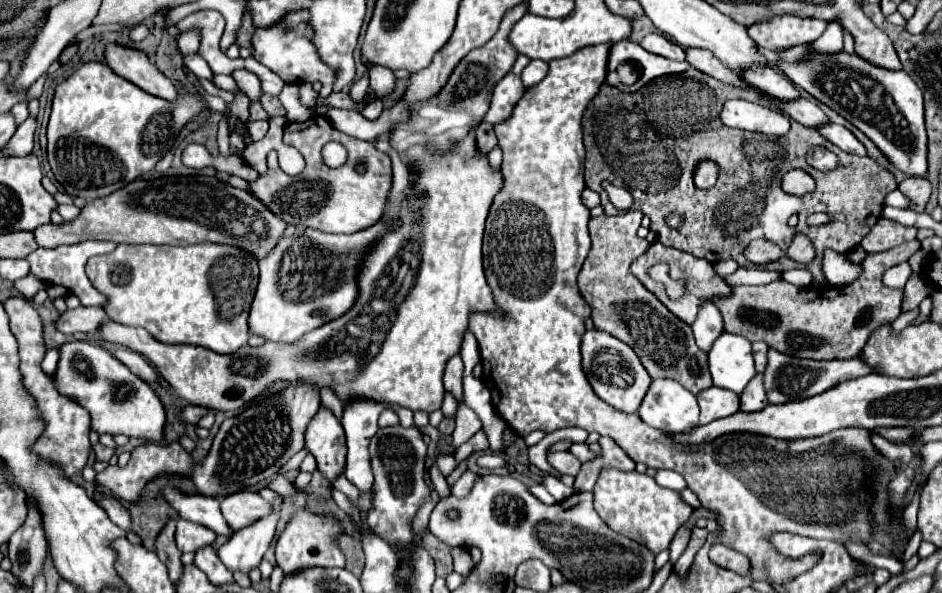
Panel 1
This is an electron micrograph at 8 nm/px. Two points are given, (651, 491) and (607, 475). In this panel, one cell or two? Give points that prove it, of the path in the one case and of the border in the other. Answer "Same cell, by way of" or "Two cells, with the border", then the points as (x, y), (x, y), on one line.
Same cell, by way of (629, 492), (622, 478)

